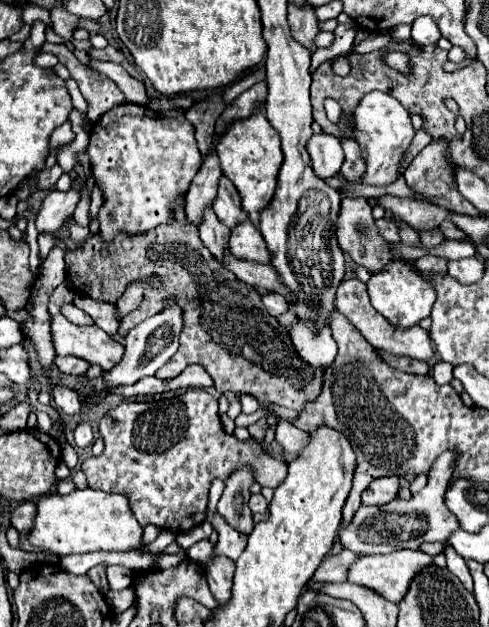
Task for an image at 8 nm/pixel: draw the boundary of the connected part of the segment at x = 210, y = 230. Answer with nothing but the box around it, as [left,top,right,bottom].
[197,206,231,260]

